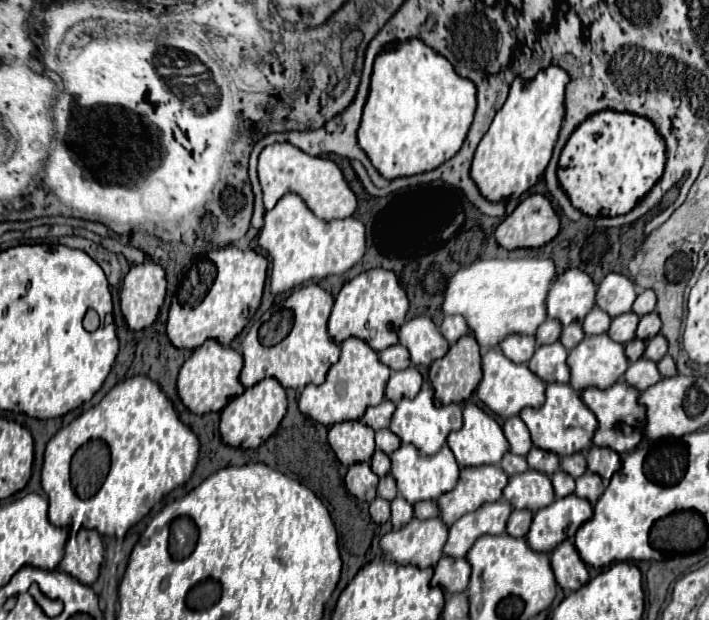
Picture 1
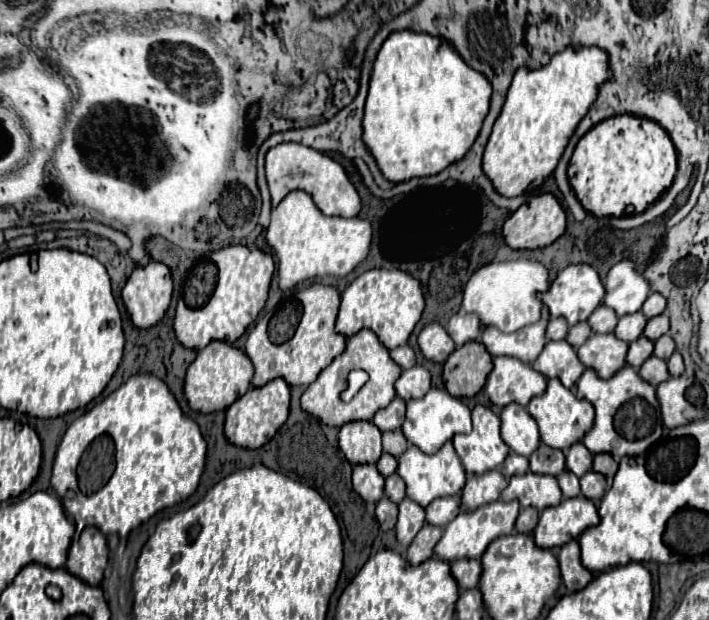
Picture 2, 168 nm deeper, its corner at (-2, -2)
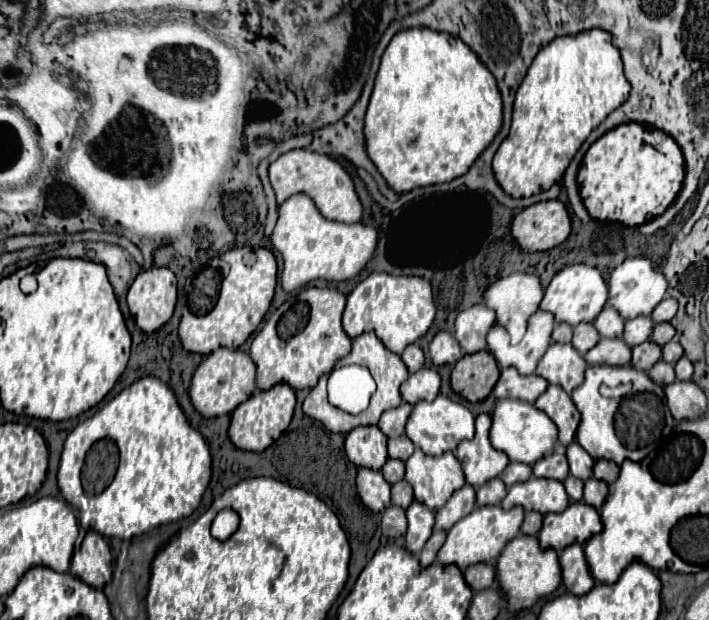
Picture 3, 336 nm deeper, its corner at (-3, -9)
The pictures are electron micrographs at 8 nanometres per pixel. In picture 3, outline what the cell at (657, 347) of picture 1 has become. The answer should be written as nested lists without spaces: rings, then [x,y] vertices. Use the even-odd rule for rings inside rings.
[[[676,340],[668,342],[666,346],[662,346],[662,360],[668,362],[668,364],[676,364],[682,358],[682,354],[684,354],[684,348]]]

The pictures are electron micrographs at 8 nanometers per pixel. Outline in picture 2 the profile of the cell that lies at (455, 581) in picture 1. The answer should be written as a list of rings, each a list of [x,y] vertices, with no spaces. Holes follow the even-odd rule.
[[[457,559],[451,563],[451,573],[461,591],[475,589],[481,575],[481,563],[479,559]]]

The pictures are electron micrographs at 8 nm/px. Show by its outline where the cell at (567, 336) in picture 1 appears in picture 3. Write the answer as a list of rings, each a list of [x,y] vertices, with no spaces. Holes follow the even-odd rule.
[[[582,322],[574,328],[574,338],[572,338],[572,346],[580,352],[586,354],[592,346],[596,346],[600,340],[598,330],[590,324],[590,322]]]

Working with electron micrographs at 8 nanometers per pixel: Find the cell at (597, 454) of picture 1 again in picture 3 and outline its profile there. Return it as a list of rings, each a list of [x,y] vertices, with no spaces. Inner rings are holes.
[[[596,460],[596,464],[594,464],[594,478],[604,480],[604,482],[608,482],[608,484],[616,482],[618,472],[620,472],[620,468],[618,468],[618,464],[616,464],[616,462]]]

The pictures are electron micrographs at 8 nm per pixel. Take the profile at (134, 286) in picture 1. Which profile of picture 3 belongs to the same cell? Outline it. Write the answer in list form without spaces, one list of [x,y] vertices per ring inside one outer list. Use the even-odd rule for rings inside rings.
[[[168,268],[142,270],[128,290],[130,312],[144,332],[156,332],[172,318],[176,298],[176,276]]]

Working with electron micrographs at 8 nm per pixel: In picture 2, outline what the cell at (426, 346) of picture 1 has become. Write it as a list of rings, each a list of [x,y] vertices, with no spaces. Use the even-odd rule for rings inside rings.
[[[439,323],[425,325],[417,337],[417,343],[423,357],[435,363],[443,363],[455,349],[453,339],[447,335],[447,331]]]

